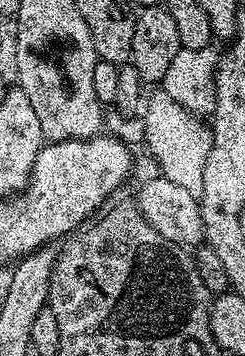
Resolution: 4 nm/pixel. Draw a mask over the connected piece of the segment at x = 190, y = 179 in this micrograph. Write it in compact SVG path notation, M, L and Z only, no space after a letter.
M157 90L144 105L145 144L157 159L160 175L183 186L193 196L200 197L203 190L203 166L207 166L207 154L211 154L213 134L210 125L200 116L193 115L165 91Z

